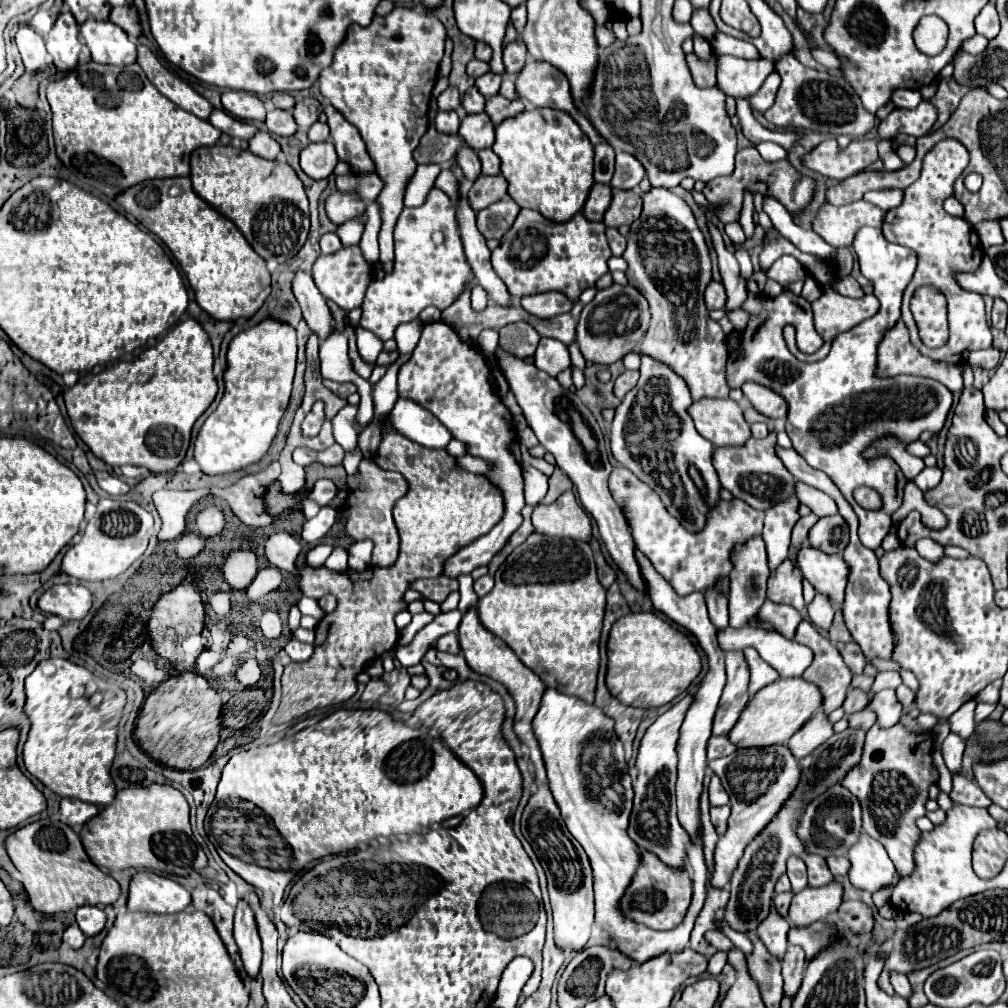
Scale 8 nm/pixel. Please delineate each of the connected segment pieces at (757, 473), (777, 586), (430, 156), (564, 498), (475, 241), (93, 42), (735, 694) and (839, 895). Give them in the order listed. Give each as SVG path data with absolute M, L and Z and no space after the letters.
M773 431L763 440L749 438L743 446L721 446L713 452L713 466L723 488L757 510L765 510L769 504L781 502L795 492L795 478L789 470L783 468L781 460L777 460L777 454L773 452L773 444L776 442L777 433Z
M789 558L771 572L767 584L767 598L777 604L789 604L799 612L805 610L803 574Z
M437 109L429 112L429 132L421 138L421 144L415 152L417 164L447 164L455 158L459 146L465 144L465 140L459 134L443 134L436 130L432 124L437 115Z
M571 490L563 492L553 504L539 504L531 514L531 522L535 534L573 538L583 542L589 542L593 536L591 518L583 506L577 504L577 498Z
M461 190L459 202L457 202L457 222L459 222L463 246L465 246L465 256L475 272L475 278L487 290L489 298L499 306L507 306L511 302L511 296L503 280L495 274L491 266L491 250L485 244L485 236L477 230L475 218L477 218L477 212L471 208L467 194Z
M87 20L81 24L81 36L91 50L91 58L99 64L125 66L137 60L135 44L129 40L125 30L111 20Z
M743 650L727 652L725 664L727 664L727 684L713 718L713 736L727 736L749 702L747 694L749 666Z
M831 880L829 884L819 888L807 886L793 896L793 902L789 908L789 920L793 924L809 926L837 912L841 902L843 902L843 886L837 880Z

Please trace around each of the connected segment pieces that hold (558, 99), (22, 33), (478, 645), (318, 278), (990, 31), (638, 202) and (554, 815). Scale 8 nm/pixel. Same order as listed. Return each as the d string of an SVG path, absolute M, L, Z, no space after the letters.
M529 58L525 68L519 72L515 84L523 102L531 102L533 106L541 106L541 108L547 106L547 108L569 112L583 128L583 132L591 138L593 144L601 142L601 136L597 136L597 130L593 128L593 124L589 124L589 118L581 114L581 110L573 104L569 80L561 70L553 68L547 62Z
M31 26L19 28L15 34L15 42L27 70L41 70L47 66L49 54L45 50L45 40Z
M471 606L463 614L463 620L459 624L459 646L461 646L461 654L465 656L467 664L475 672L491 676L491 678L495 678L495 680L499 680L499 682L503 682L507 686L507 690L515 698L517 716L521 716L515 722L515 732L517 732L519 740L523 744L527 744L529 748L539 748L539 744L535 740L535 734L531 730L531 720L533 720L533 716L535 716L535 712L539 708L539 702L541 702L541 696L543 696L543 690L545 690L545 684L541 682L541 678L531 668L527 668L503 640L499 640L493 632L483 628L483 624L481 624L481 620L477 616L477 606Z
M359 246L341 248L341 252L335 252L333 256L319 256L313 264L313 280L319 288L319 292L333 300L337 306L341 306L345 312L351 312L353 308L361 306L365 290L371 282L371 266L365 262Z
M979 12L975 18L977 34L995 38L999 34L999 14L997 12Z
M613 190L613 202L609 210L605 212L605 224L607 226L623 226L633 224L641 216L643 210L643 198L635 190Z
M541 772L537 776L539 790L529 798L529 804L523 812L521 820L521 832L531 844L533 852L537 854L549 882L549 896L551 896L551 908L553 908L553 924L555 924L555 944L557 948L565 950L581 950L591 934L593 924L593 874L587 860L585 850L581 844L569 834L565 828L559 808L551 796L551 790L547 786L545 774Z

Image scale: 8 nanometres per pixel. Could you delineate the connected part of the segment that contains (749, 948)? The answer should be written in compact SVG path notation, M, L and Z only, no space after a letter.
M721 924L721 928L723 928L723 934L729 936L731 942L733 942L739 950L743 950L745 954L751 954L751 952L753 952L753 942L751 942L745 934L741 934L741 932L733 932L731 928L725 928L725 924Z

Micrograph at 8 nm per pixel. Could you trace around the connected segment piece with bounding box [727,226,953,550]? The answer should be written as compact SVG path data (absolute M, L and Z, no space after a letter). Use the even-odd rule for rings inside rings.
M871 226L857 230L853 248L859 260L861 274L873 282L873 294L881 300L881 310L877 312L877 316L865 320L849 332L839 334L825 360L807 364L799 362L789 352L783 338L783 328L787 324L813 326L811 304L803 296L793 294L789 288L783 288L777 298L759 300L751 296L745 302L745 310L751 310L755 320L753 308L761 308L761 322L751 322L743 332L741 340L745 358L739 362L727 362L727 380L731 388L739 388L743 382L753 380L785 396L789 404L787 434L793 442L793 448L807 460L811 468L825 472L833 480L833 484L839 488L839 492L845 496L859 518L861 544L865 548L877 550L891 528L891 514L903 502L903 488L907 484L907 478L897 468L897 464L893 464L893 460L877 458L865 462L861 452L877 436L895 434L901 440L911 442L917 440L925 430L939 432L951 410L953 396L941 382L935 382L931 378L877 378L877 346L883 340L885 332L891 330L901 318L901 294L914 275L917 254L905 246L887 242L881 228ZM857 486L875 488L883 496L883 510L873 512L861 508L853 498L853 490Z

